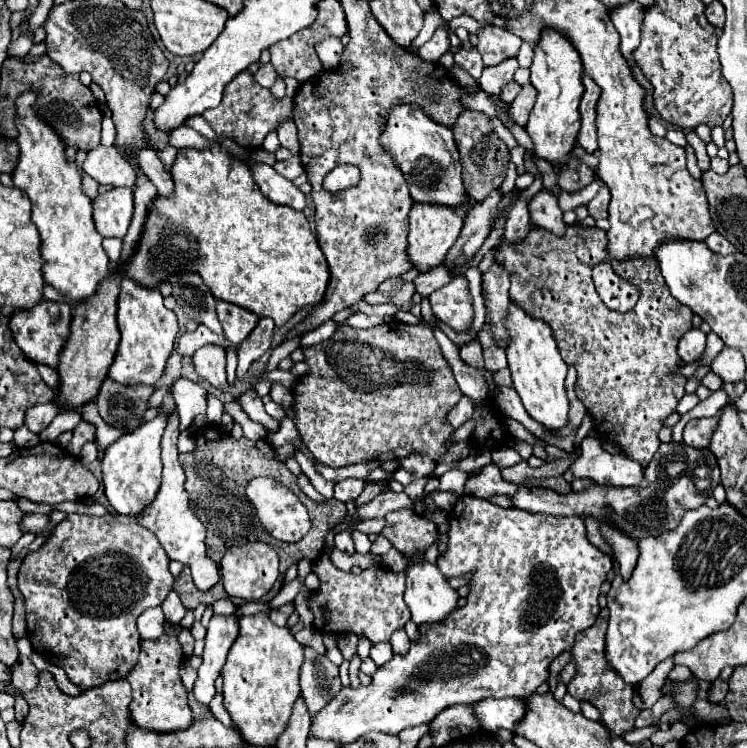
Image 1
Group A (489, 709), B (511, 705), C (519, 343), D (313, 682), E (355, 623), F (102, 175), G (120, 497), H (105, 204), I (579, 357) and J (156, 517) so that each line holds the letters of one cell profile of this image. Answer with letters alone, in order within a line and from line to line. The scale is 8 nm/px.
A B
C
D
E
F
G
H
I
J

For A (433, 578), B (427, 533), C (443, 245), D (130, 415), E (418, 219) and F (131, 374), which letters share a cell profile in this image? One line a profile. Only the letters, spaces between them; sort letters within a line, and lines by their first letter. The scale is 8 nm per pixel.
A
B
C E
D
F

